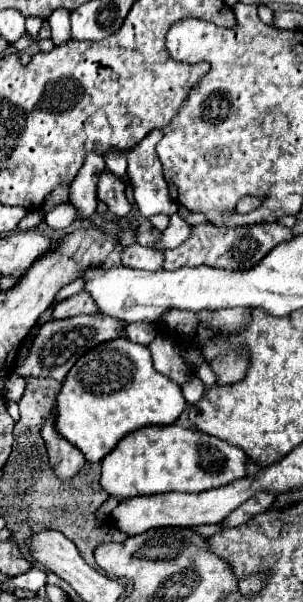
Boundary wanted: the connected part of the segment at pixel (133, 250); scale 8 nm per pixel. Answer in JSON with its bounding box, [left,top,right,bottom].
[121,243,163,271]

